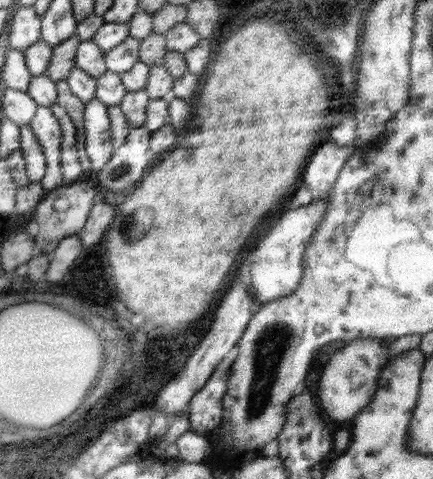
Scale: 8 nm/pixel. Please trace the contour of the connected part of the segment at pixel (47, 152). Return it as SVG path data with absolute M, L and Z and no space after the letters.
M38 106L29 124L46 158L46 172L40 184L46 191L64 185L60 168L62 129L50 108Z

